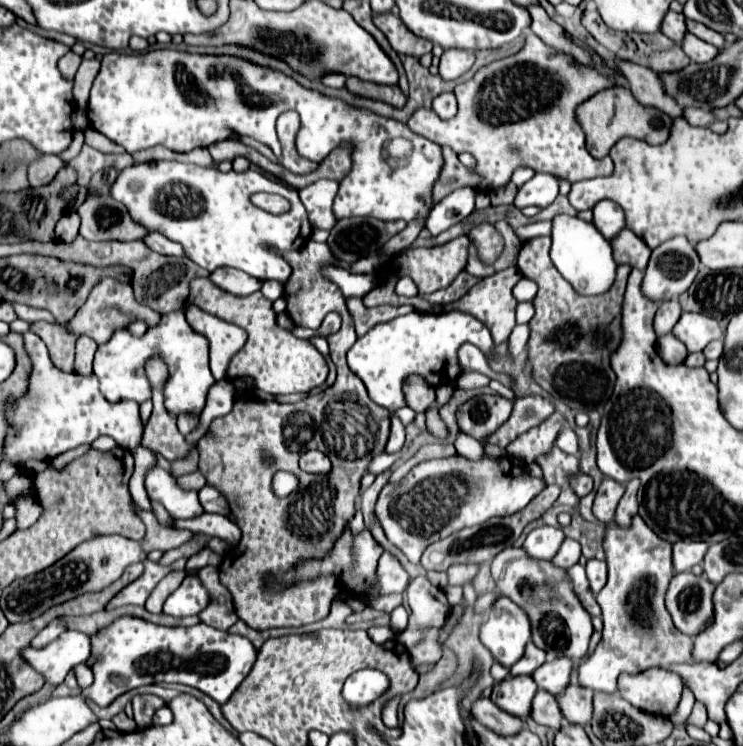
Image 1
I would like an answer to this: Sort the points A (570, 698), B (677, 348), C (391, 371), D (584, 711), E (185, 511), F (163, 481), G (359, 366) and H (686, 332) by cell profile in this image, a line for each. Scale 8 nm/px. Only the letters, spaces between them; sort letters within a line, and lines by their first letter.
A D
B
C G
E F
H

